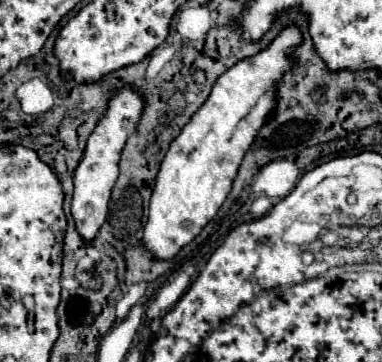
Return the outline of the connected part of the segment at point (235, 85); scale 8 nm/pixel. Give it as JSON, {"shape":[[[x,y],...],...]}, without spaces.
{"shape":[[[290,25],[270,43],[268,49],[264,49],[258,55],[248,57],[248,59],[236,63],[234,67],[230,67],[216,81],[208,101],[192,115],[192,119],[184,125],[182,133],[170,143],[168,153],[166,153],[164,161],[160,163],[160,171],[156,175],[156,185],[154,185],[150,207],[148,207],[148,221],[144,225],[144,235],[142,235],[144,249],[156,261],[174,259],[180,253],[182,247],[186,247],[188,243],[192,243],[200,235],[200,231],[206,227],[206,223],[210,219],[214,219],[214,215],[222,207],[224,199],[230,193],[232,181],[236,177],[236,171],[240,167],[240,161],[242,161],[246,149],[250,149],[258,129],[266,123],[266,119],[274,111],[276,83],[280,81],[284,71],[292,67],[292,61],[288,59],[288,53],[292,51],[292,47],[296,47],[300,43],[302,43],[300,29]]]}

